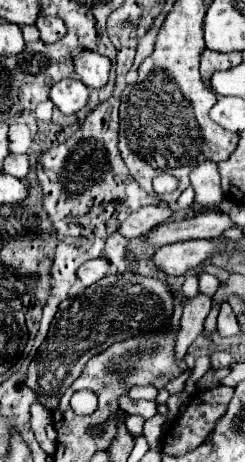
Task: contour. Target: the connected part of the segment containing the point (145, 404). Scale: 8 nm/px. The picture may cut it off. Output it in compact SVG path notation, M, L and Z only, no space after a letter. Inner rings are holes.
M120 396L118 404L120 404L120 408L126 410L128 414L138 414L138 416L142 416L144 420L150 420L150 418L154 418L154 416L158 414L156 402L148 402L148 400L132 400L130 396Z

